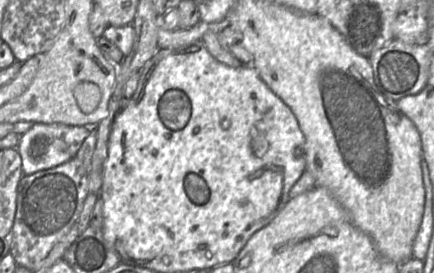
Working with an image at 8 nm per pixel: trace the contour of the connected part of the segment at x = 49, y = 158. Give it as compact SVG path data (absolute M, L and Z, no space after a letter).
M35 123L21 135L17 150L24 175L52 169L75 157L93 129L60 123Z

